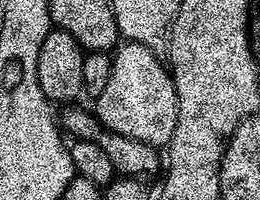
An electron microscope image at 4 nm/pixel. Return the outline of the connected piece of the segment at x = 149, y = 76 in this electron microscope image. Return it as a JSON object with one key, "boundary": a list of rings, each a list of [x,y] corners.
{"boundary":[[[125,42],[112,53],[111,78],[103,86],[103,94],[95,98],[95,115],[113,132],[139,138],[154,146],[168,145],[175,134],[177,91],[172,75],[156,51],[142,44]]]}

